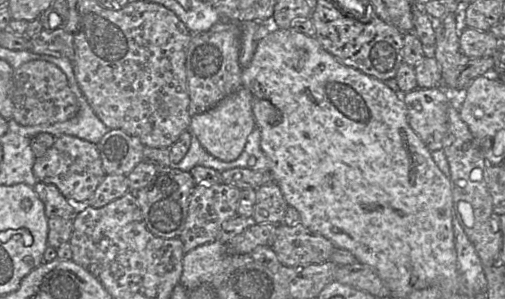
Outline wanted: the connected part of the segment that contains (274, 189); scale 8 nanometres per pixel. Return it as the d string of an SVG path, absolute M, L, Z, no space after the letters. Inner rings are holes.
M266 184L256 190L254 213L249 219L257 224L280 224L288 206L277 184Z

